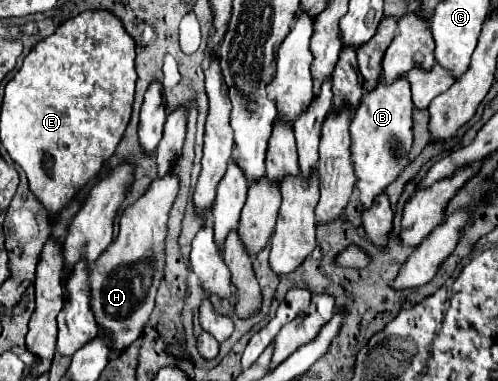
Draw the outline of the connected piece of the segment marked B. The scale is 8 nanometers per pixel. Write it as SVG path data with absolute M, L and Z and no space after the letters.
M398 76L392 84L380 80L372 90L364 90L364 96L354 112L352 120L352 154L354 170L360 188L360 202L364 208L408 166L408 150L412 146L412 96L406 76Z

